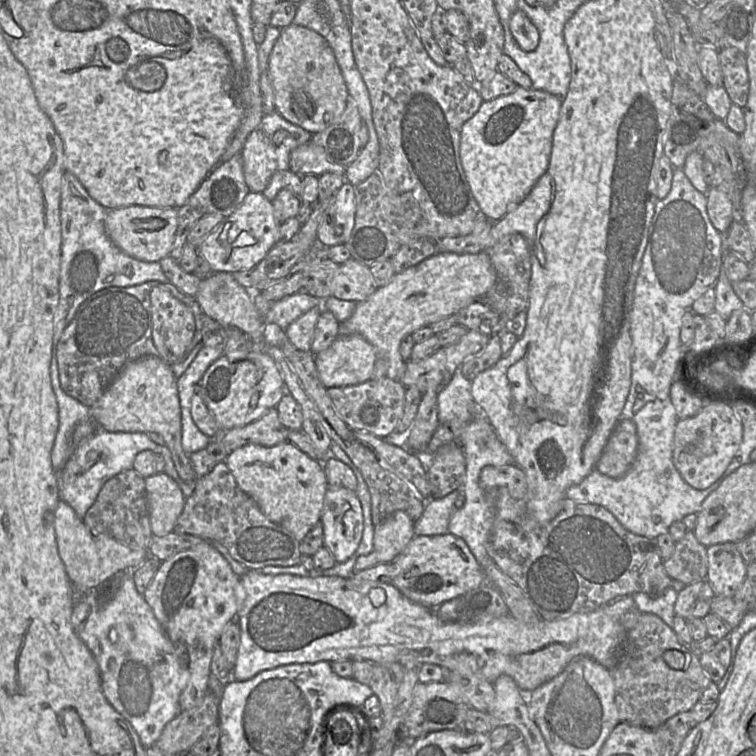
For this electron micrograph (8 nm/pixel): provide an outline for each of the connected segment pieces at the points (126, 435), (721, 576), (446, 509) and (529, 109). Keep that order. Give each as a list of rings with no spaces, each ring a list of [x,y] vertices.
[[[55,359],[51,364],[51,382],[59,409],[59,427],[51,453],[52,466],[57,473],[60,500],[70,505],[78,517],[84,517],[104,483],[118,473],[131,469],[136,455],[145,450],[150,450],[156,455],[161,454],[165,460],[164,472],[180,484],[186,497],[192,493],[198,477],[190,463],[189,454],[157,444],[145,432],[108,432],[99,428],[92,436],[74,447],[74,428],[79,422],[92,417],[91,408],[62,390]]]
[[[735,543],[707,547],[708,572],[706,581],[715,596],[732,598],[747,579],[744,560]]]
[[[457,490],[438,499],[429,499],[422,515],[414,523],[415,536],[447,533],[452,513],[463,505],[463,501],[463,495]]]
[[[517,87],[510,94],[484,101],[461,129],[460,160],[473,195],[486,218],[496,222],[519,205],[547,172],[562,98],[543,90]]]

